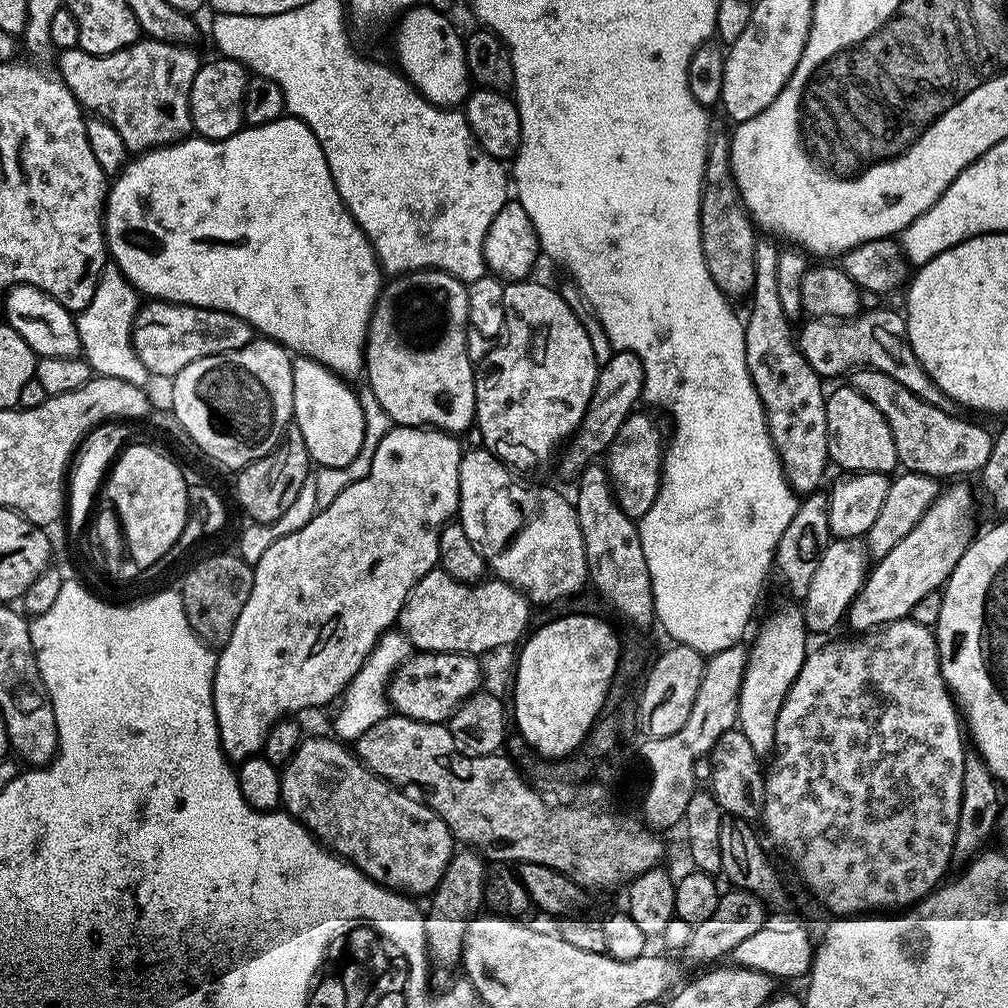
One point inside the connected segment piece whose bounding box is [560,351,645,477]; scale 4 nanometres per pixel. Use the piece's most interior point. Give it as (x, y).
(619, 385)

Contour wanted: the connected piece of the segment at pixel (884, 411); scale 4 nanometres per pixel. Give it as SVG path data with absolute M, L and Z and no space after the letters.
M873 368L856 369L855 372L851 373L850 386L854 390L858 390L858 394L862 394L867 400L874 402L874 406L878 406L882 418L886 418L886 422L890 426L890 434L894 434L896 458L903 471L917 472L937 478L945 478L944 476L968 478L964 476L970 475L971 472L973 474L983 472L986 462L990 458L994 439L991 431L988 433L980 425L974 424L970 420L963 420L960 414L938 410L938 406L930 406L930 402L922 402L922 398L910 394L910 390L906 390L906 386L894 382L894 378L890 378L890 374L882 374Z

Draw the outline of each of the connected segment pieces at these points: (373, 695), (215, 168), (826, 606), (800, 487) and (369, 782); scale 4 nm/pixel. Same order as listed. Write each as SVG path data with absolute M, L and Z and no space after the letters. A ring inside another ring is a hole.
M389 630L381 636L370 658L366 658L362 670L358 670L356 677L350 681L342 693L342 699L339 701L340 709L336 712L337 733L335 732L341 741L354 742L362 734L366 734L370 726L374 726L376 722L382 722L382 718L389 716L388 684L393 674L408 661L408 657L413 655L413 652L412 644L404 637L403 632Z
M285 114L279 120L257 128L245 126L238 134L225 140L189 138L168 144L165 148L149 148L147 152L129 159L119 176L111 181L108 198L104 201L104 241L108 244L111 263L118 265L120 273L136 287L141 297L238 314L261 337L276 341L296 356L309 356L322 362L322 366L337 376L353 378L364 372L364 343L376 299L380 297L382 269L371 242L350 210L344 207L318 138L314 138L308 126L295 116Z
M832 538L820 556L817 569L814 571L809 589L802 599L804 620L809 633L832 632L848 615L852 599L864 585L864 578L870 571L870 557L865 541L860 538L838 540Z
M768 236L759 237L755 244L755 285L750 293L752 308L746 316L744 327L744 341L746 342L746 364L750 370L751 380L758 390L759 398L764 404L767 414L768 433L772 444L779 455L784 475L794 492L799 495L810 495L821 487L826 466L829 467L828 435L826 434L826 388L823 388L823 379L805 360L799 350L793 333L790 334L790 320L782 310L779 301L777 266L780 257L780 248L777 241Z
M329 736L301 739L296 753L283 765L283 811L303 824L329 852L344 857L385 888L412 898L435 892L454 851L454 837L446 822L421 800L410 798L371 772L351 747Z

